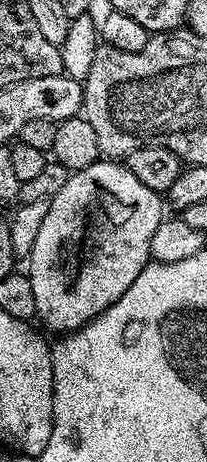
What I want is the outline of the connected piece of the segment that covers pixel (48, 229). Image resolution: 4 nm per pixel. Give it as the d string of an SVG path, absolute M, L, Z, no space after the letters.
M100 159L89 167L74 170L68 176L65 187L61 187L61 191L57 191L57 195L51 198L49 215L45 215L45 223L41 223L41 231L37 235L37 240L33 242L33 251L29 258L29 264L31 264L29 276L33 283L33 300L37 302L38 320L43 320L49 328L56 329L56 334L62 335L80 329L82 325L88 325L94 317L101 315L113 303L117 303L117 299L121 299L121 295L125 295L125 291L133 287L133 279L137 279L137 275L141 275L143 268L151 261L153 231L157 231L159 222L165 217L163 201L164 198L160 194L145 187L145 183L141 183L141 179L137 179L137 175L133 175L133 171L129 171L126 164L118 160Z

